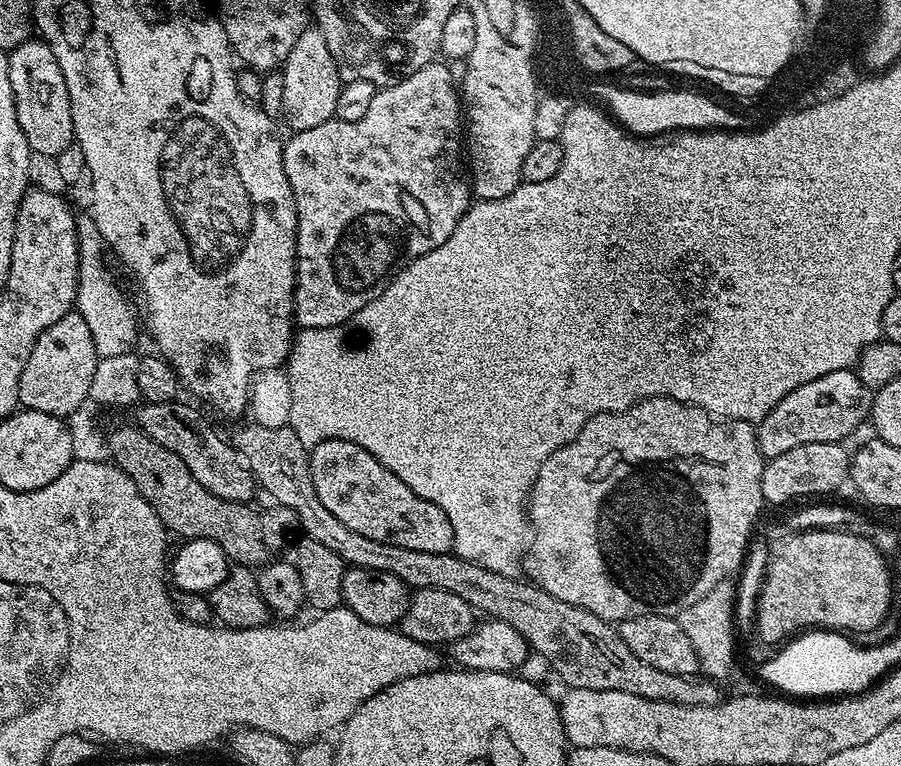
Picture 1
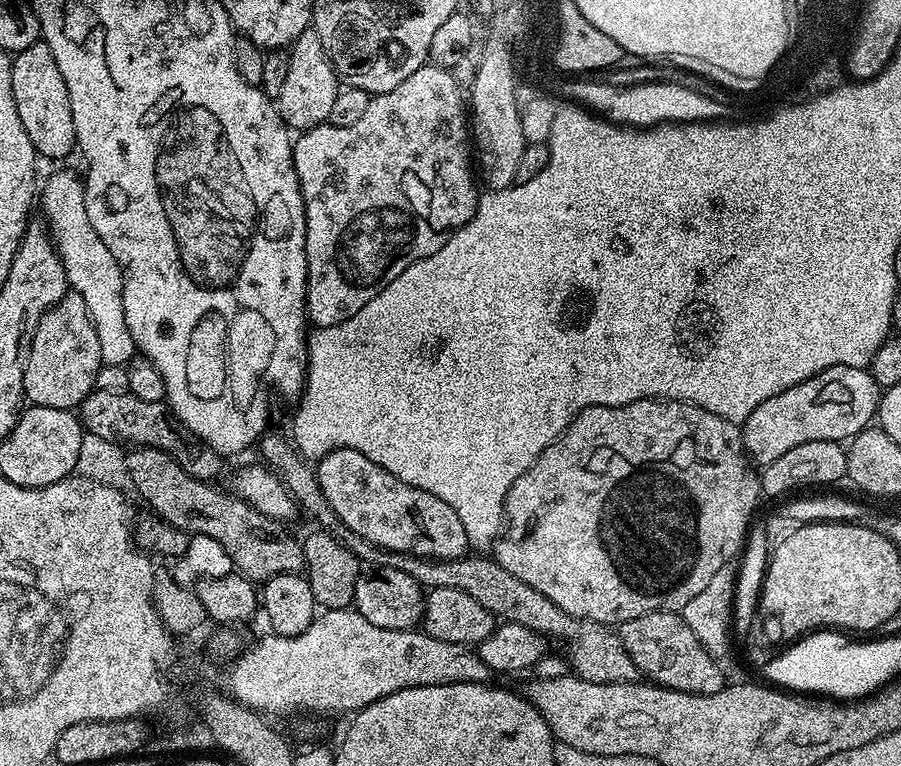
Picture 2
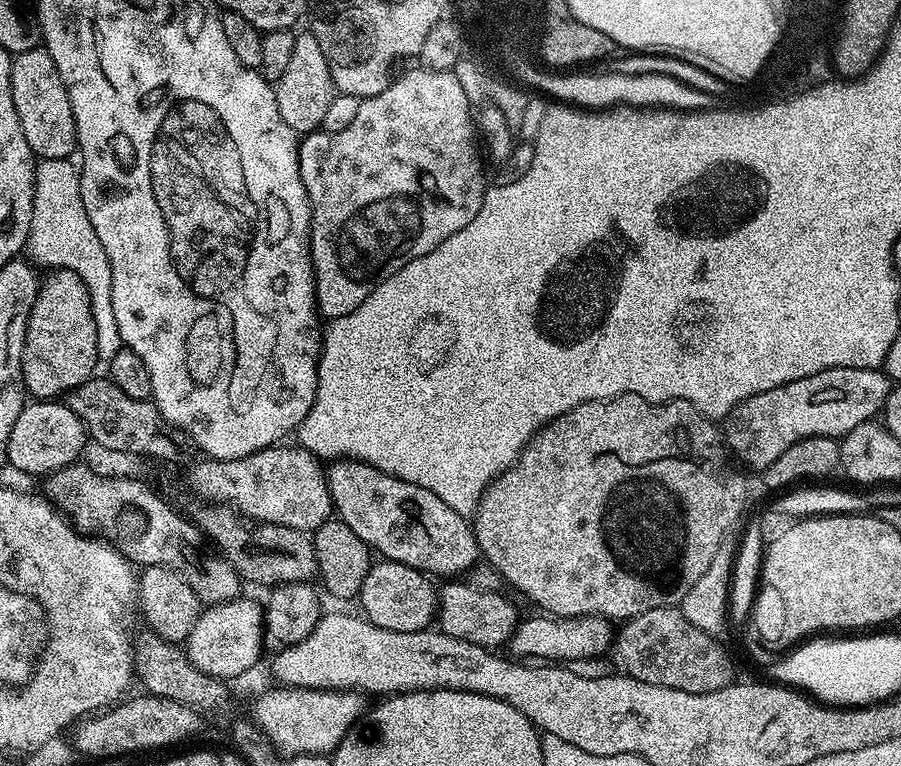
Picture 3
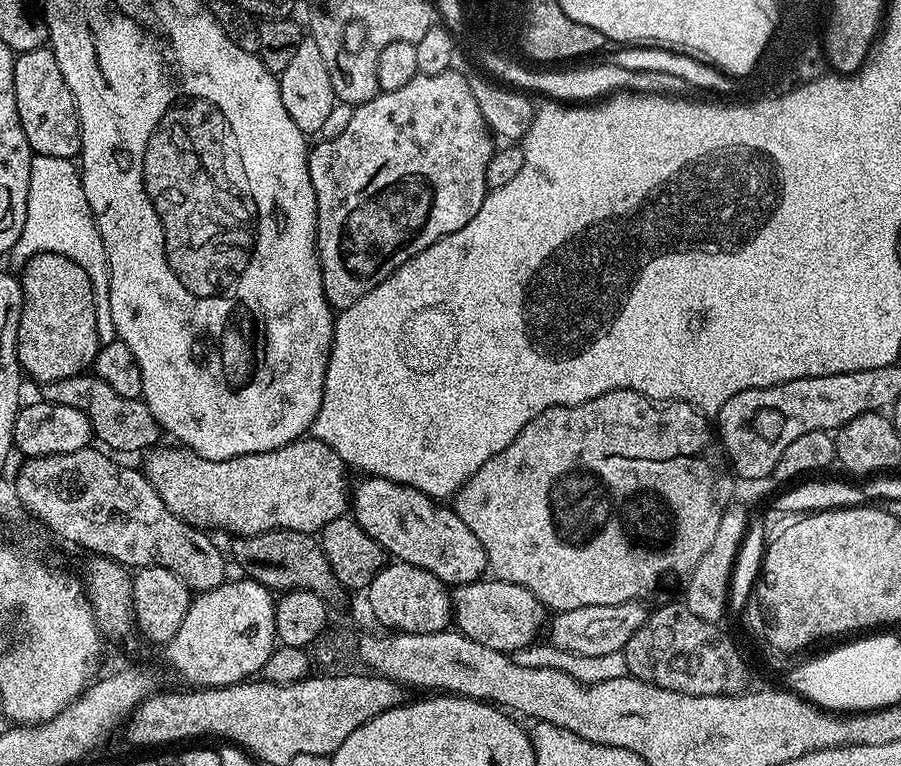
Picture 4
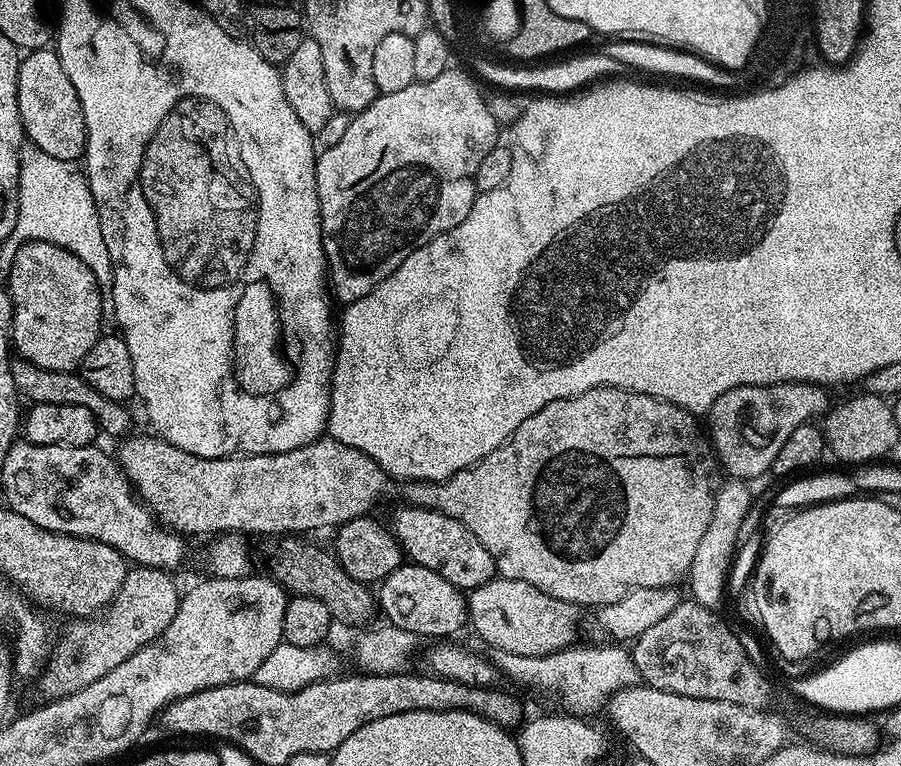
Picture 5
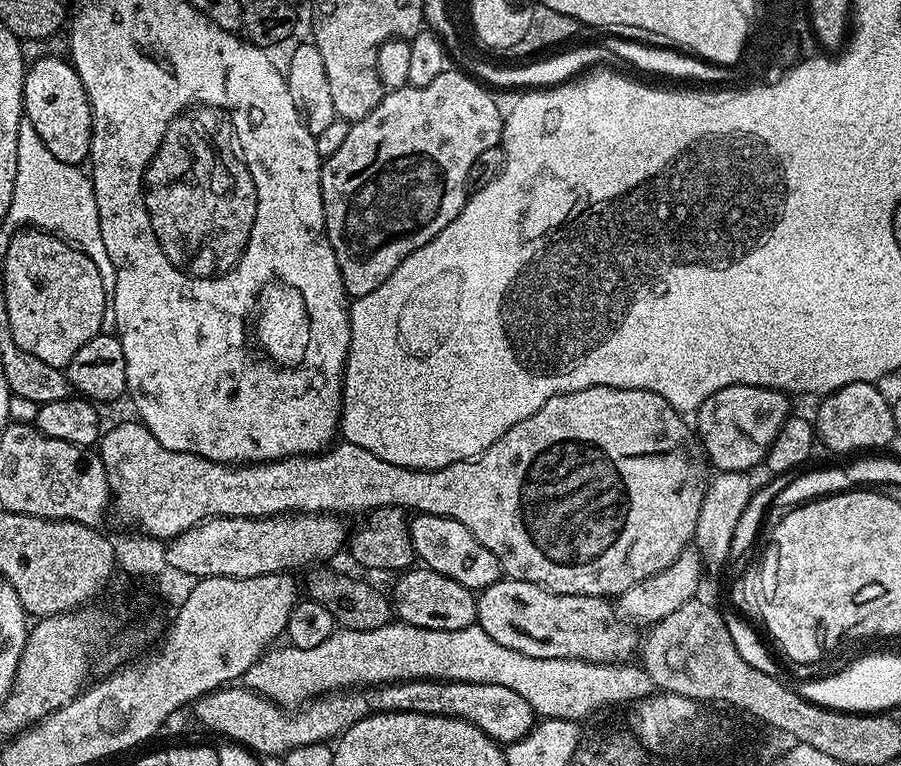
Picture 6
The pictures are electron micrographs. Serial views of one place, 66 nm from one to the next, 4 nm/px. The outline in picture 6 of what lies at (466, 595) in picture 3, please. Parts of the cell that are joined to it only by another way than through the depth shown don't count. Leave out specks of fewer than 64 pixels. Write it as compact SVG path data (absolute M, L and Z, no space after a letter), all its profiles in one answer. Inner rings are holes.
M501 578L483 589L476 601L476 623L502 646L518 650L518 654L530 654L530 658L574 658L595 664L618 664L631 661L638 648L637 629L618 615L611 599L560 596L521 580Z

